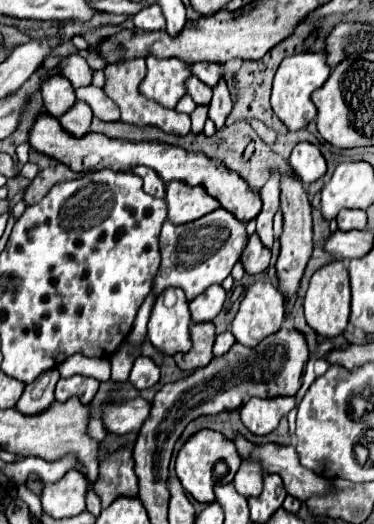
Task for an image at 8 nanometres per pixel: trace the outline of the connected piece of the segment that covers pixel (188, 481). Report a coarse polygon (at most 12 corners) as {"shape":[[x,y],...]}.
{"shape":[[202,429],[176,457],[198,503],[234,479],[242,459],[222,433]]}

